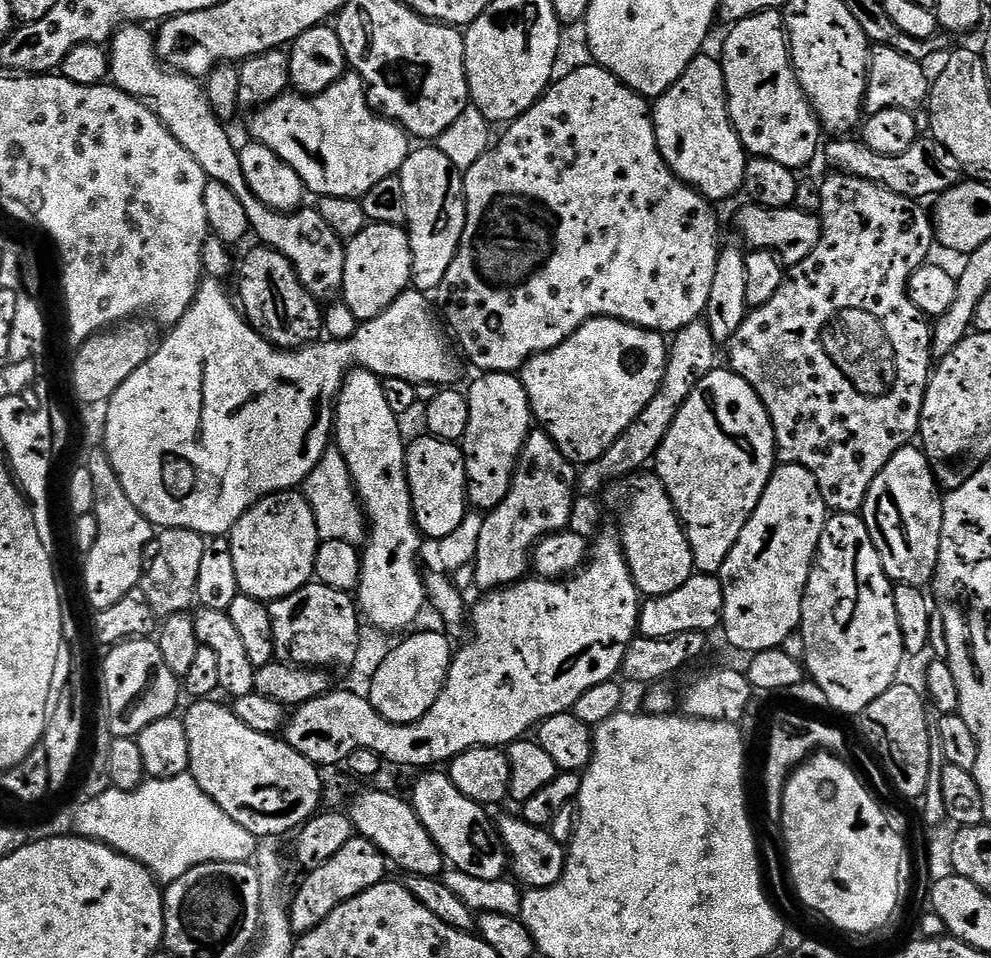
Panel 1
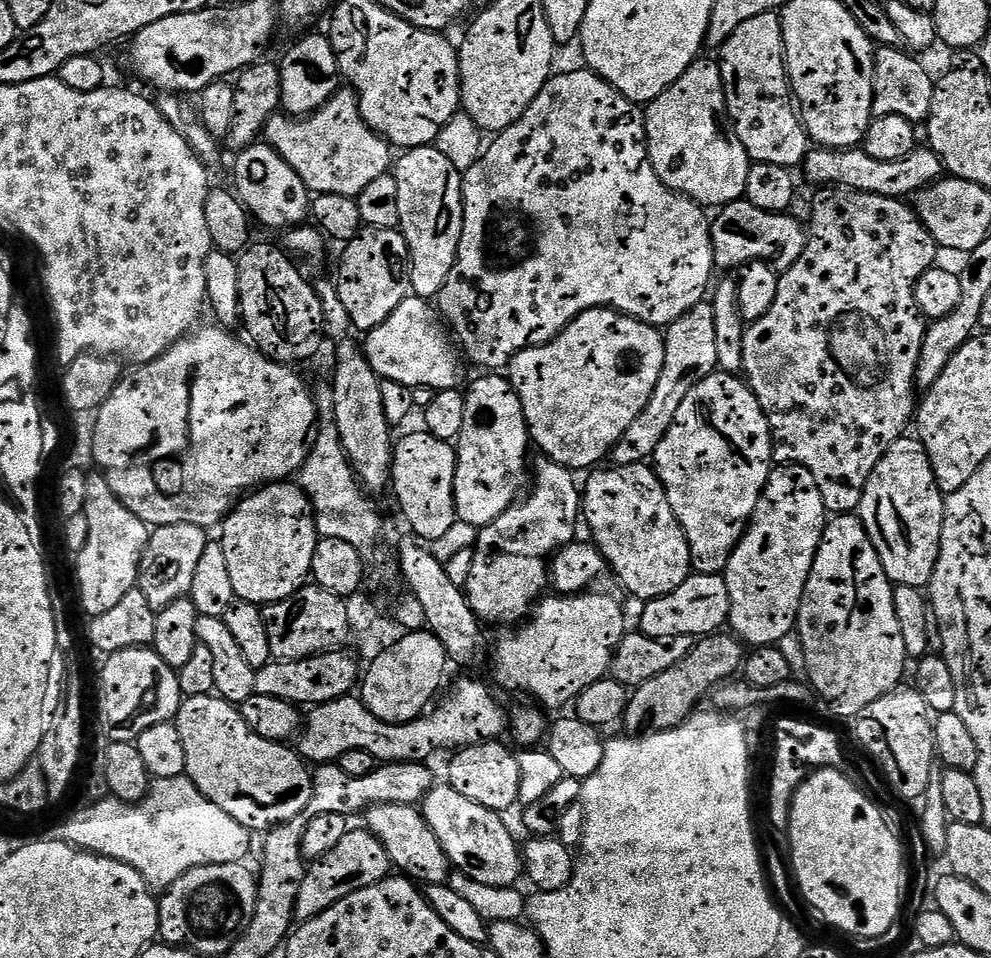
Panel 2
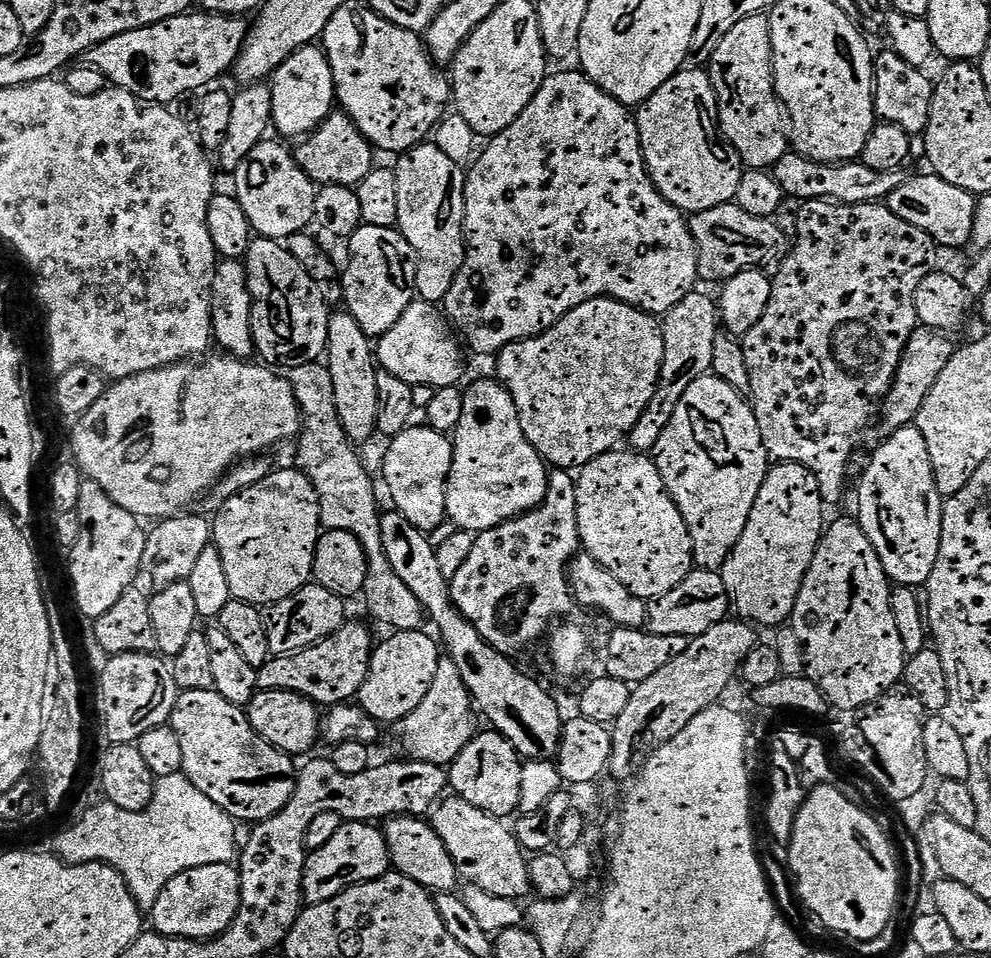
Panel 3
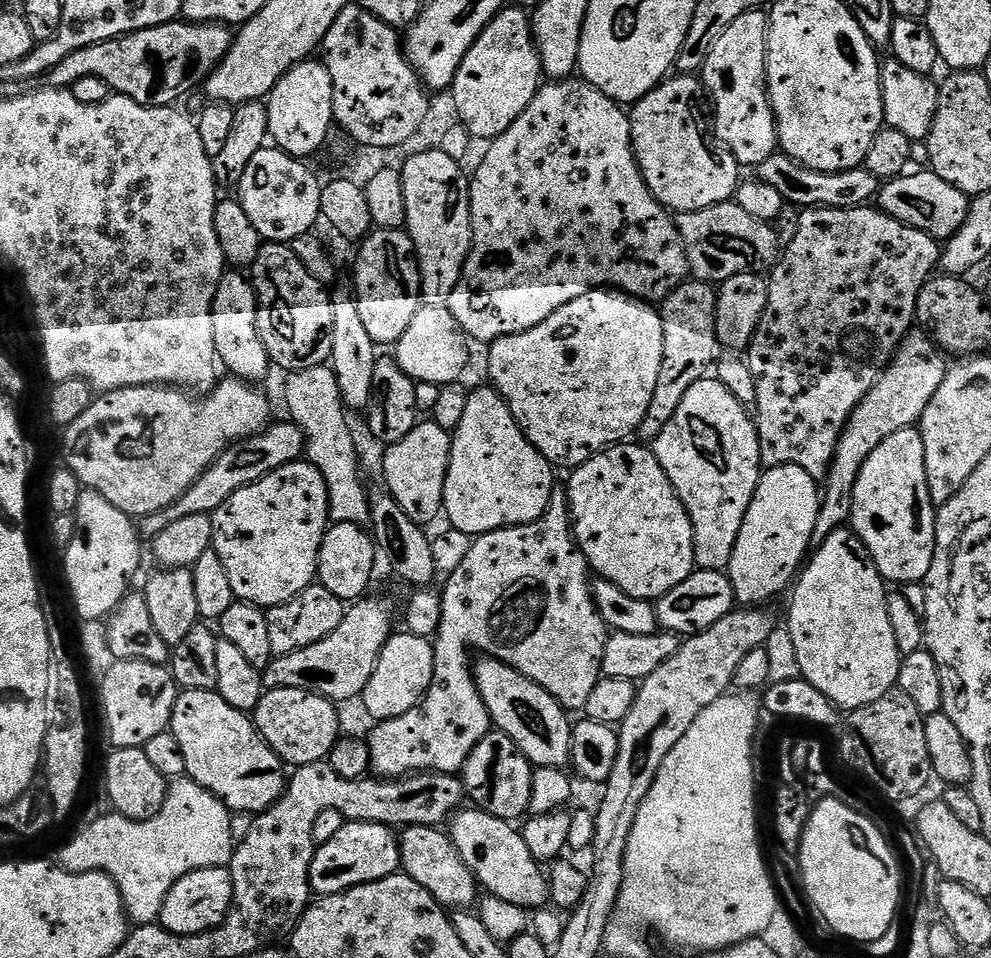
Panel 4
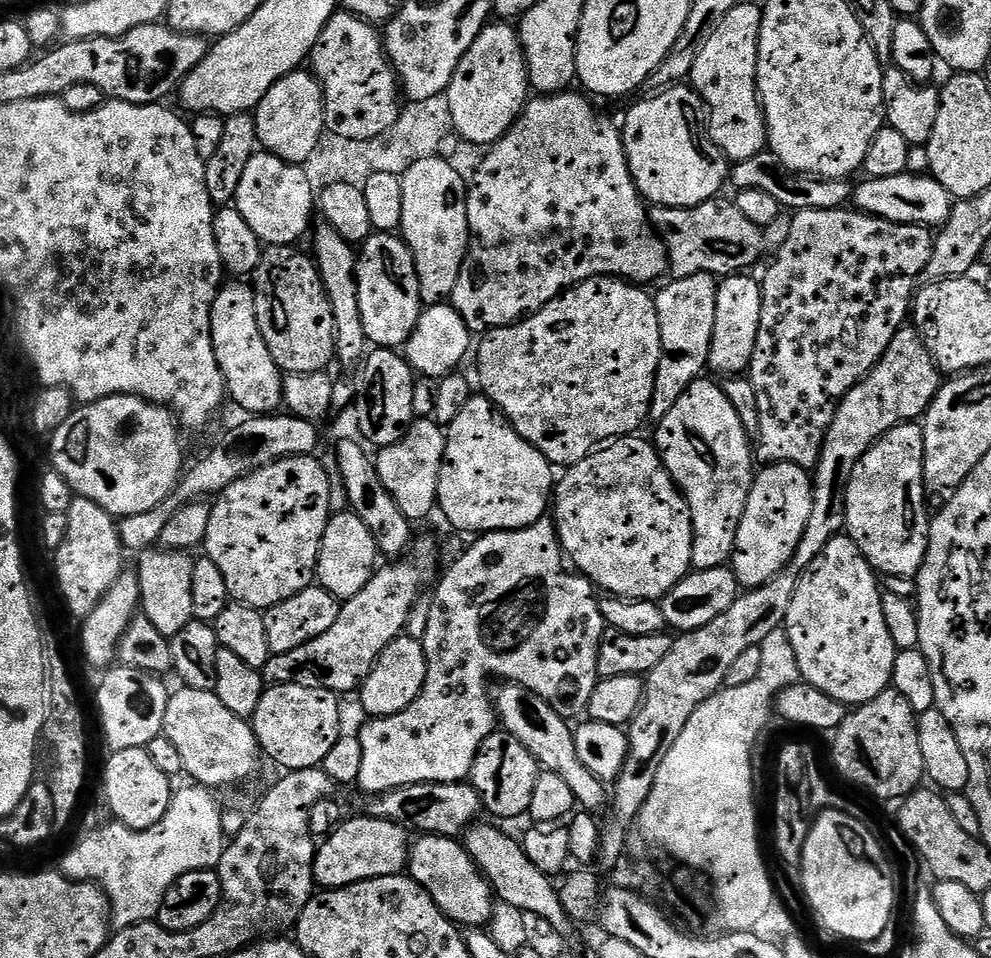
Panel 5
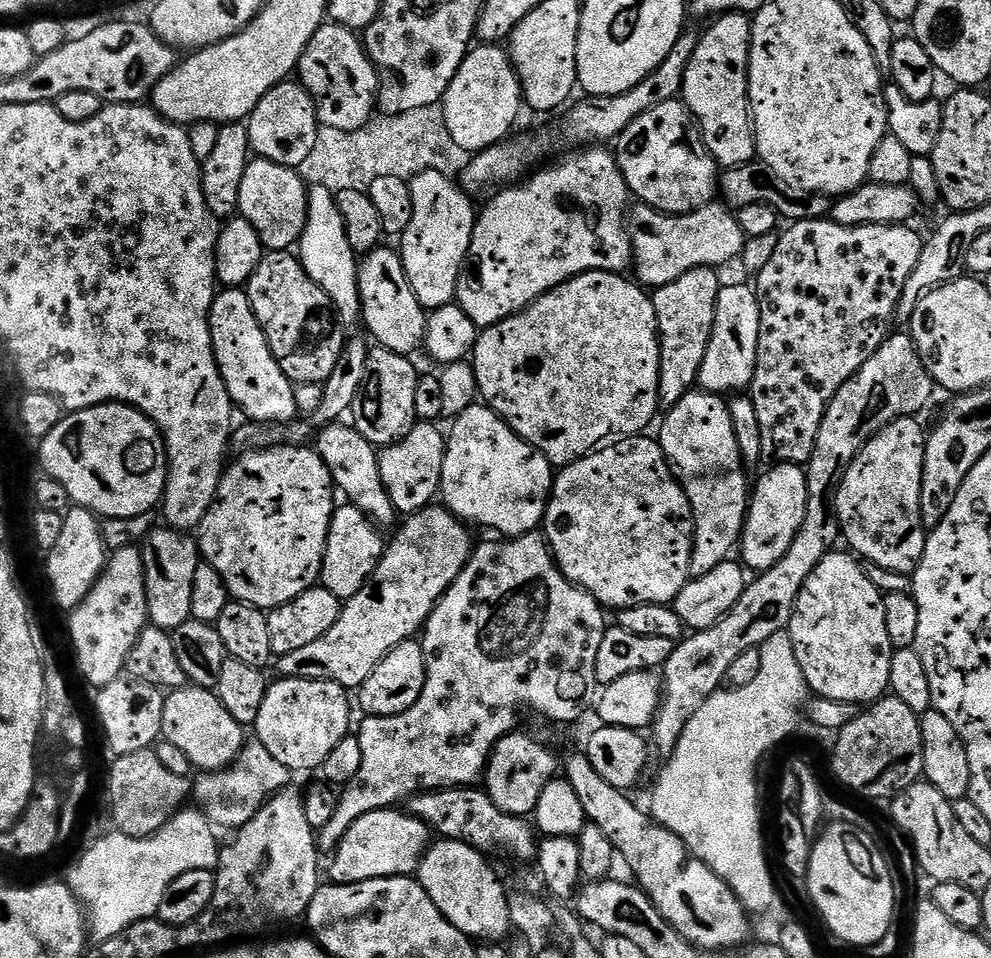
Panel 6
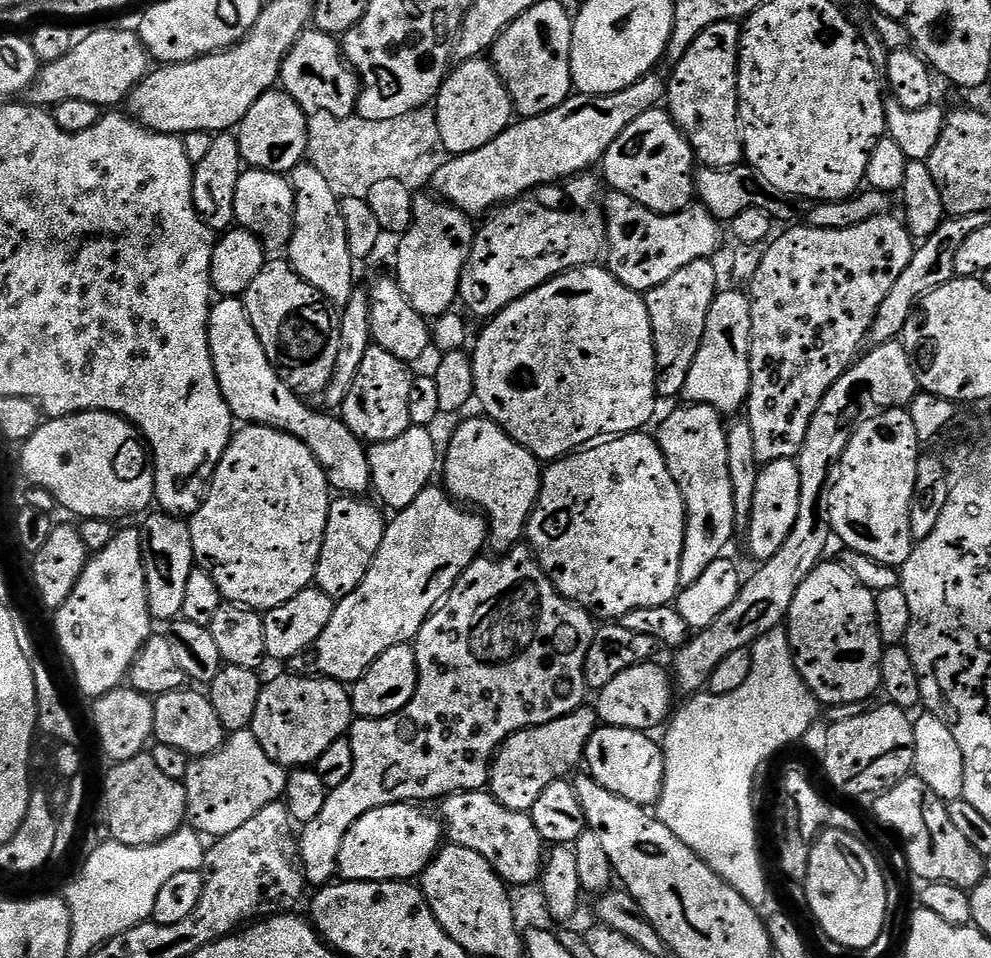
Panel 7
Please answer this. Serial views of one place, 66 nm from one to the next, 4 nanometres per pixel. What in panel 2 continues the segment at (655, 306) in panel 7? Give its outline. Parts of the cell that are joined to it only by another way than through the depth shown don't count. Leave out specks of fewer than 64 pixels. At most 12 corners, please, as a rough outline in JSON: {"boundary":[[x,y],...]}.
{"boundary":[[695,304],[664,332],[650,402],[610,453],[655,457],[686,394],[717,371],[714,310]]}

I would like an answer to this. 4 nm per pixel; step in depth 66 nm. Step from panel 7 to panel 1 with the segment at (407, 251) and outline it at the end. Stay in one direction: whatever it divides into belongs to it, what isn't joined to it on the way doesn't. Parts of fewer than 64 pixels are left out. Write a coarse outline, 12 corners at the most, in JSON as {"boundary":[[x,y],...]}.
{"boundary":[[436,146],[398,175],[412,284],[432,294],[466,226],[462,176]]}

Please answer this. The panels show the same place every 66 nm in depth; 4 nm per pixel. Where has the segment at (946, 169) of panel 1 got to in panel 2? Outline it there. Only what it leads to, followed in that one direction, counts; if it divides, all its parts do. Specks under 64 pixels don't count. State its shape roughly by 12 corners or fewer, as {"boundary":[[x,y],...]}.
{"boundary":[[927,146],[898,162],[863,147],[809,151],[815,186],[911,198],[945,175]]}

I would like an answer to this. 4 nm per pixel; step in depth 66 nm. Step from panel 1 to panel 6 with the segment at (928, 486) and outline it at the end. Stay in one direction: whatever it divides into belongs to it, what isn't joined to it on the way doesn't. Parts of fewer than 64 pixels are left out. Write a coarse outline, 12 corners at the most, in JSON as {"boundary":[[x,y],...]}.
{"boundary":[[904,416],[846,470],[847,547],[915,572],[926,428]]}

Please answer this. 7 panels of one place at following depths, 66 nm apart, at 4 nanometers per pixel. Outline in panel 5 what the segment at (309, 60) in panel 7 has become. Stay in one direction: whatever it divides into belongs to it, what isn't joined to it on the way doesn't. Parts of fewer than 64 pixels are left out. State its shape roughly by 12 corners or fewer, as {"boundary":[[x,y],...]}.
{"boundary":[[337,10],[310,68],[324,126],[373,140],[402,85],[377,25]]}

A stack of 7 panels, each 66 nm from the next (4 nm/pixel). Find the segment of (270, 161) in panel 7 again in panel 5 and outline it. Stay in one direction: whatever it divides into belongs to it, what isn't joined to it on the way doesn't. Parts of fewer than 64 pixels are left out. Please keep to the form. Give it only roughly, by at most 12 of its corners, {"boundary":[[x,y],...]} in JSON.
{"boundary":[[286,74],[254,109],[258,144],[303,166],[326,134],[324,88]]}

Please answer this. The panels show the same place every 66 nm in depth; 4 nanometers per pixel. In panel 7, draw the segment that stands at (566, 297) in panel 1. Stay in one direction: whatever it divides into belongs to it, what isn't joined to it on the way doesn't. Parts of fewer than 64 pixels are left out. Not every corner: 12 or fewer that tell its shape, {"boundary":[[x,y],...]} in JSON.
{"boundary":[[596,180],[521,198],[479,225],[459,299],[491,318],[610,233]]}

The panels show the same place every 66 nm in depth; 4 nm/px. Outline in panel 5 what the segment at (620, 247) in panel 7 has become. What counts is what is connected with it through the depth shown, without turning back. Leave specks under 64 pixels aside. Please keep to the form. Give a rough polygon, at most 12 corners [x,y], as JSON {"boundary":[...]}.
{"boundary":[[731,199],[657,207],[673,277],[743,273],[765,229]]}

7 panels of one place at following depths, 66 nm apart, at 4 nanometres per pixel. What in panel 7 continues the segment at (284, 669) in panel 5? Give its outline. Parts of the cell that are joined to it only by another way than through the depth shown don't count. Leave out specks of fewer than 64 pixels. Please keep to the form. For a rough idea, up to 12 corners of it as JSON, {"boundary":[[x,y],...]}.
{"boundary":[[442,489],[387,521],[309,673],[355,684],[415,641],[485,551]]}

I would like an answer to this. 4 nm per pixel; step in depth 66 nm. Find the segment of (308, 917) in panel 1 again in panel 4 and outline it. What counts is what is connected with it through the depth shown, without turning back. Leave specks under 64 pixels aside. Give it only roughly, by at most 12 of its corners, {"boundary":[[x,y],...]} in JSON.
{"boundary":[[345,822],[317,847],[317,897],[397,875],[400,842],[389,825]]}

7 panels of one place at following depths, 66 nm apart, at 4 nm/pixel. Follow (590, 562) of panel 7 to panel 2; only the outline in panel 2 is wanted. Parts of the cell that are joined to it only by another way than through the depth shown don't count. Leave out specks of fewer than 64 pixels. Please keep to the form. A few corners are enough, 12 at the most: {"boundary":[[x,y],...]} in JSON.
{"boundary":[[600,466],[591,543],[640,602],[693,575],[655,467]]}

